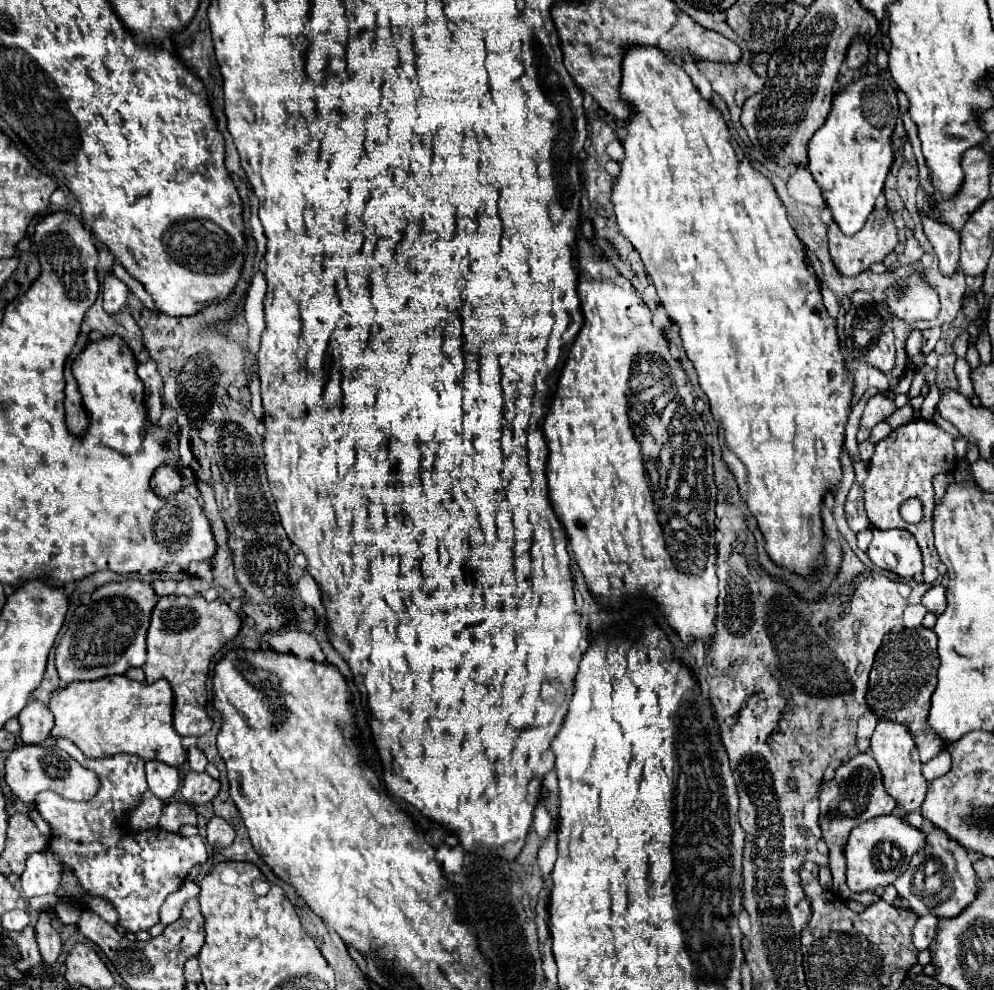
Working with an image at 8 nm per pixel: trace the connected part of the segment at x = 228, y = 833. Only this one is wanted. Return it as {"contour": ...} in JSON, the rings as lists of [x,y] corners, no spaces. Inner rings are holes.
{"contour":[[[212,816],[208,820],[206,834],[208,834],[206,836],[208,844],[214,846],[214,848],[226,848],[234,840],[234,828],[224,818],[218,818],[218,816]]]}

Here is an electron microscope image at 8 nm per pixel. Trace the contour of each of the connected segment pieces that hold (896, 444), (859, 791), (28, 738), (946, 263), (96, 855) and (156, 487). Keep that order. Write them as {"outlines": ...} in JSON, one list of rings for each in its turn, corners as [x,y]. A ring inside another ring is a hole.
{"outlines":[[[[912,420],[906,426],[892,430],[884,440],[876,444],[876,452],[868,464],[868,478],[864,480],[864,508],[870,522],[880,530],[904,528],[922,546],[924,552],[924,582],[932,584],[938,578],[938,552],[934,548],[934,530],[932,530],[932,478],[936,474],[954,470],[956,454],[954,454],[954,438],[946,434],[940,426],[926,420]],[[910,496],[918,496],[924,504],[924,518],[918,524],[908,524],[900,518],[898,506]]],[[[870,752],[864,754],[856,754],[852,760],[848,760],[846,764],[838,766],[834,772],[834,778],[824,782],[820,788],[820,830],[822,830],[822,840],[828,844],[830,850],[830,870],[834,876],[834,886],[832,890],[842,898],[842,900],[856,900],[864,906],[872,906],[876,902],[880,902],[880,896],[876,892],[868,892],[868,896],[852,892],[846,886],[846,860],[844,860],[844,846],[848,840],[848,834],[852,828],[860,826],[862,822],[874,818],[874,816],[884,816],[884,814],[892,814],[896,810],[896,802],[894,798],[890,798],[884,792],[882,786],[882,774],[878,770],[876,760],[872,758]]],[[[30,700],[24,710],[18,716],[20,720],[20,740],[26,746],[32,744],[44,744],[50,736],[50,730],[54,728],[54,716],[50,714],[50,710],[38,702],[38,700]]],[[[922,212],[922,224],[924,224],[924,232],[926,232],[928,240],[932,242],[934,252],[938,256],[940,272],[948,278],[954,276],[958,270],[958,258],[960,258],[958,232],[946,224],[940,224],[940,222],[934,222],[932,218],[926,218],[924,212]]],[[[58,740],[58,746],[74,756],[83,767],[95,771],[100,788],[88,802],[72,802],[48,792],[36,796],[36,808],[50,824],[52,838],[46,854],[30,854],[26,862],[26,870],[20,876],[24,898],[28,900],[36,894],[56,894],[60,886],[60,864],[66,864],[74,870],[88,894],[108,898],[114,904],[120,924],[128,932],[152,928],[160,922],[158,912],[168,894],[182,886],[194,866],[206,864],[208,850],[202,838],[184,838],[158,828],[146,830],[146,834],[122,834],[122,830],[118,830],[118,818],[122,818],[130,806],[136,806],[142,792],[148,790],[142,758],[116,754],[110,758],[89,759],[68,740]]],[[[160,466],[154,472],[150,486],[158,498],[168,498],[170,494],[178,494],[182,490],[180,474],[170,466]]]]}

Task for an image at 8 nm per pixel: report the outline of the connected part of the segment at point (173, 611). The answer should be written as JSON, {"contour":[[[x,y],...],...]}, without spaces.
{"contour":[[[176,594],[160,596],[156,600],[154,610],[152,610],[148,636],[146,636],[148,660],[142,666],[142,670],[144,670],[146,682],[148,683],[155,682],[159,678],[166,678],[170,682],[172,692],[174,692],[174,730],[180,736],[200,737],[212,728],[212,722],[210,722],[210,718],[206,714],[208,666],[210,666],[210,660],[214,658],[214,654],[220,650],[220,646],[226,644],[228,640],[232,640],[238,634],[240,626],[242,626],[240,616],[222,600],[206,602],[202,596],[176,596]]]}

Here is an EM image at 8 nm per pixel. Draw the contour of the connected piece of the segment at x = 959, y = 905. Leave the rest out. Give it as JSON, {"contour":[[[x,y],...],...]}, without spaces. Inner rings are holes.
{"contour":[[[934,828],[932,832],[926,834],[926,846],[924,846],[918,854],[912,856],[912,860],[910,860],[910,864],[908,864],[908,870],[902,874],[902,878],[898,878],[898,880],[894,882],[894,886],[898,888],[900,896],[906,898],[906,900],[912,904],[910,908],[912,908],[916,914],[920,914],[920,916],[922,916],[922,914],[936,914],[938,918],[954,918],[954,916],[958,916],[958,914],[976,898],[976,894],[978,894],[978,878],[976,878],[976,874],[974,874],[972,862],[970,862],[968,856],[966,856],[966,850],[964,850],[954,838],[950,838],[944,830],[940,830],[940,828]],[[928,860],[938,860],[938,862],[942,862],[942,866],[946,866],[946,890],[948,890],[950,894],[946,896],[946,900],[942,900],[942,902],[936,904],[936,906],[926,906],[924,898],[918,900],[918,892],[916,892],[914,886],[912,886],[912,878],[914,878],[918,866],[924,866]]]}

